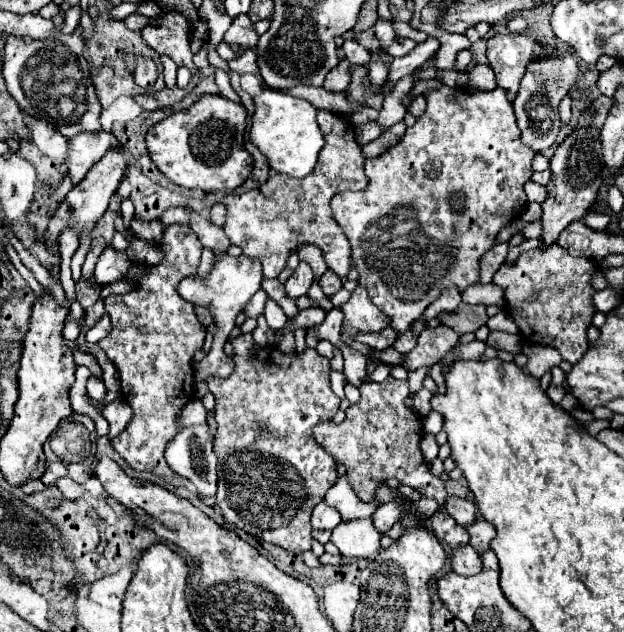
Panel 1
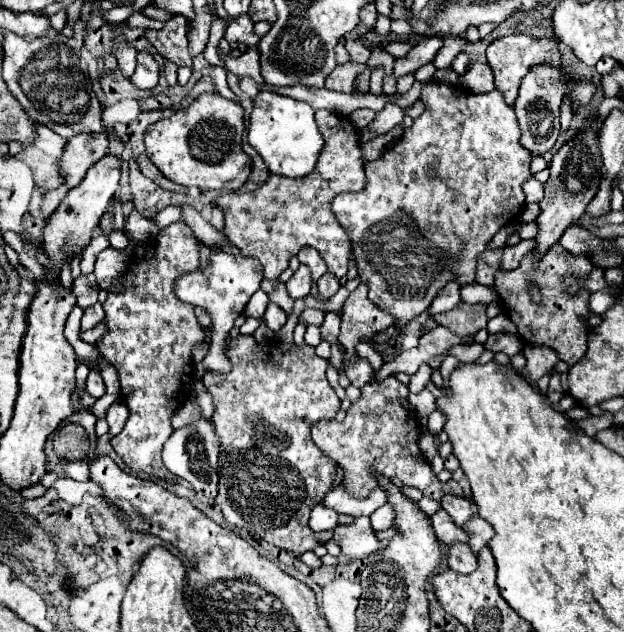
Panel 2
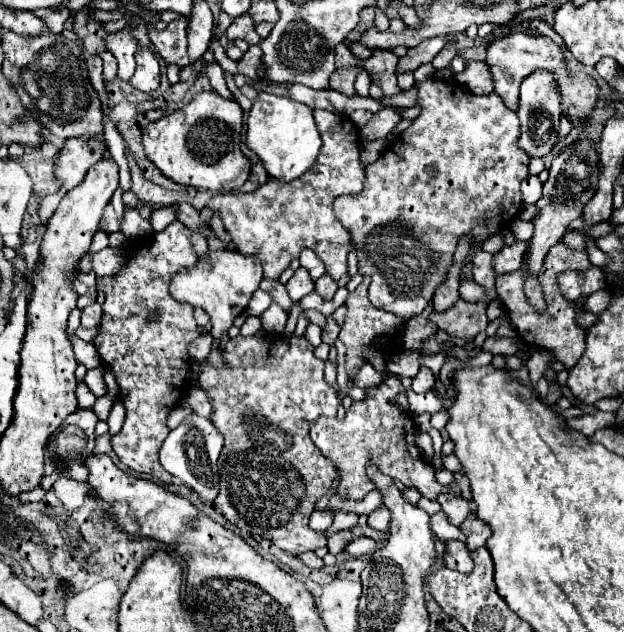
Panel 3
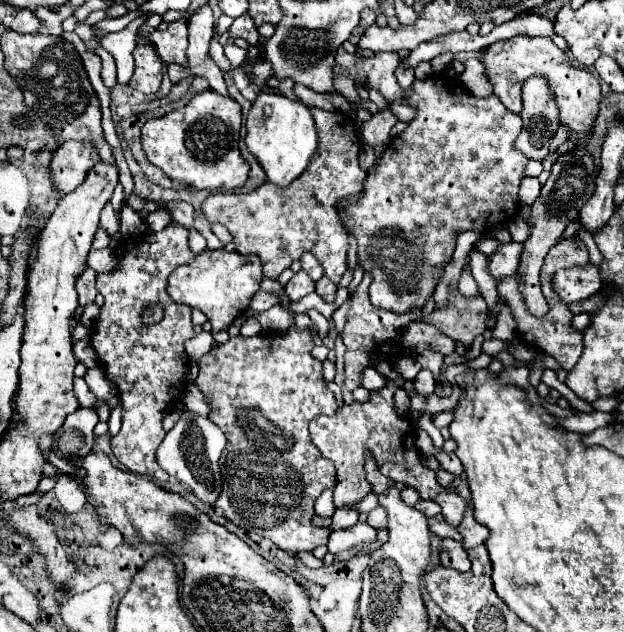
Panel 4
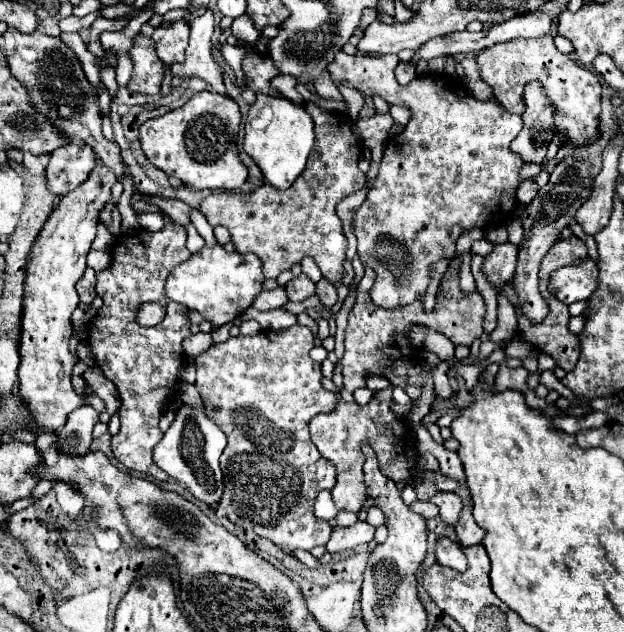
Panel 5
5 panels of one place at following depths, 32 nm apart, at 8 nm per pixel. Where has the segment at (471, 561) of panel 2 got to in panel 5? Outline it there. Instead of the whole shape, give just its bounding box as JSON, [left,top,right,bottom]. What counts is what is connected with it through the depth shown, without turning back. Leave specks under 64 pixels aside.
[436,538,466,572]

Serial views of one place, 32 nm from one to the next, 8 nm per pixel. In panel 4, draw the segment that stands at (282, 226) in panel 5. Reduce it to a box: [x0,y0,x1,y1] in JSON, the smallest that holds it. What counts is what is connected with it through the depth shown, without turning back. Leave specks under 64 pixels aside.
[202,108,366,284]

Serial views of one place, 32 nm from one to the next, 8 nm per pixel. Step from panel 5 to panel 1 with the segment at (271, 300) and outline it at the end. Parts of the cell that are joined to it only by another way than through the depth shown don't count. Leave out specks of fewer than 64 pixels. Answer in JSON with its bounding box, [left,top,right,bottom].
[244,290,268,318]

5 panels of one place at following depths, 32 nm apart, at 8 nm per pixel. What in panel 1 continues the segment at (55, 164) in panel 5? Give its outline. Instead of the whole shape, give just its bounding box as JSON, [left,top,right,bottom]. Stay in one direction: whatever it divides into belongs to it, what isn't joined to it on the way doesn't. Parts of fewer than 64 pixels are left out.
[66,132,116,184]

